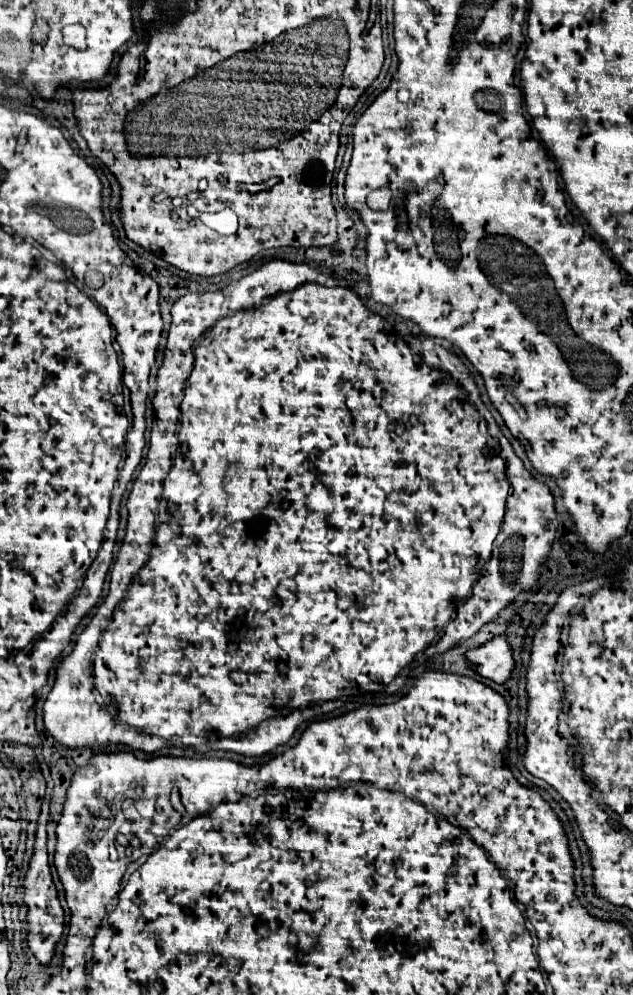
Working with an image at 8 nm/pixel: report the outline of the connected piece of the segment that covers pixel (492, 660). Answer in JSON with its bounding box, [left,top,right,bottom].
[466,636,514,684]

